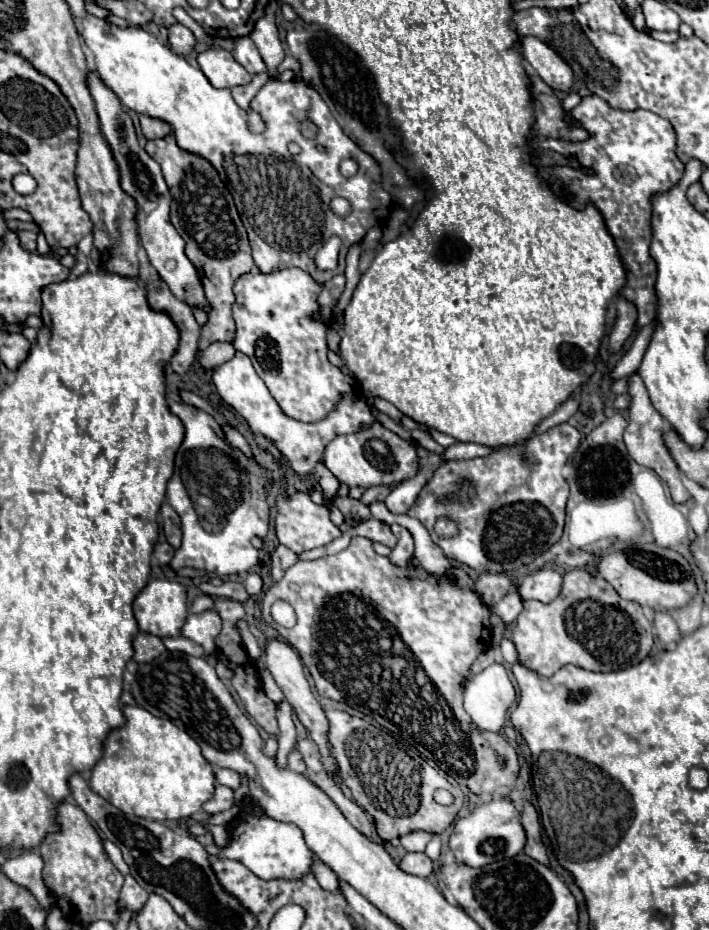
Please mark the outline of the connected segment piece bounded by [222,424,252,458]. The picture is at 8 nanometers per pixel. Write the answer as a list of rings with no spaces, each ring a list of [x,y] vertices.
[[[224,424],[224,426],[222,426],[222,430],[224,430],[224,434],[226,434],[226,438],[228,438],[228,442],[230,442],[232,446],[240,448],[248,458],[252,458],[252,452],[250,452],[248,442],[244,440],[244,436],[242,436],[242,434],[232,426],[232,424]]]

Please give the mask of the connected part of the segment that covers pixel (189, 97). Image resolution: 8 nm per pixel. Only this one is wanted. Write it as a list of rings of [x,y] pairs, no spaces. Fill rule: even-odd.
[[[86,13],[85,17],[82,38],[96,56],[102,82],[114,90],[130,110],[168,122],[176,144],[186,152],[206,158],[230,188],[260,272],[268,274],[296,266],[324,284],[345,271],[350,244],[360,242],[370,228],[390,216],[392,198],[380,184],[378,164],[344,136],[332,112],[312,86],[296,78],[290,82],[270,78],[250,102],[250,108],[264,118],[268,130],[252,134],[248,128],[248,114],[234,102],[230,90],[216,90],[200,68],[190,66],[144,28],[118,28],[91,14]],[[306,118],[318,126],[316,138],[302,136],[300,124]],[[290,142],[302,148],[298,156],[288,152]],[[318,146],[324,146],[326,152],[320,152]],[[346,158],[358,162],[358,172],[350,178],[340,174],[340,162]],[[334,196],[342,196],[350,202],[350,216],[340,218],[332,214],[328,204]],[[332,234],[344,240],[338,266],[335,270],[316,270],[314,254]]]

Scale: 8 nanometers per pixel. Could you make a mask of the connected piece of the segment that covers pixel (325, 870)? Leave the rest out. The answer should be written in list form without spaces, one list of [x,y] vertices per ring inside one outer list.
[[[316,858],[316,864],[312,864],[312,874],[316,876],[318,884],[324,888],[324,890],[336,890],[338,888],[338,878],[336,874]]]

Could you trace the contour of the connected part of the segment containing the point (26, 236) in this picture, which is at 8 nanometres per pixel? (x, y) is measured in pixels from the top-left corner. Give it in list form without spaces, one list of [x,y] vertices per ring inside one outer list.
[[[20,230],[18,232],[18,240],[20,240],[20,244],[22,244],[24,250],[28,250],[28,252],[34,252],[36,250],[36,234],[34,232]]]

